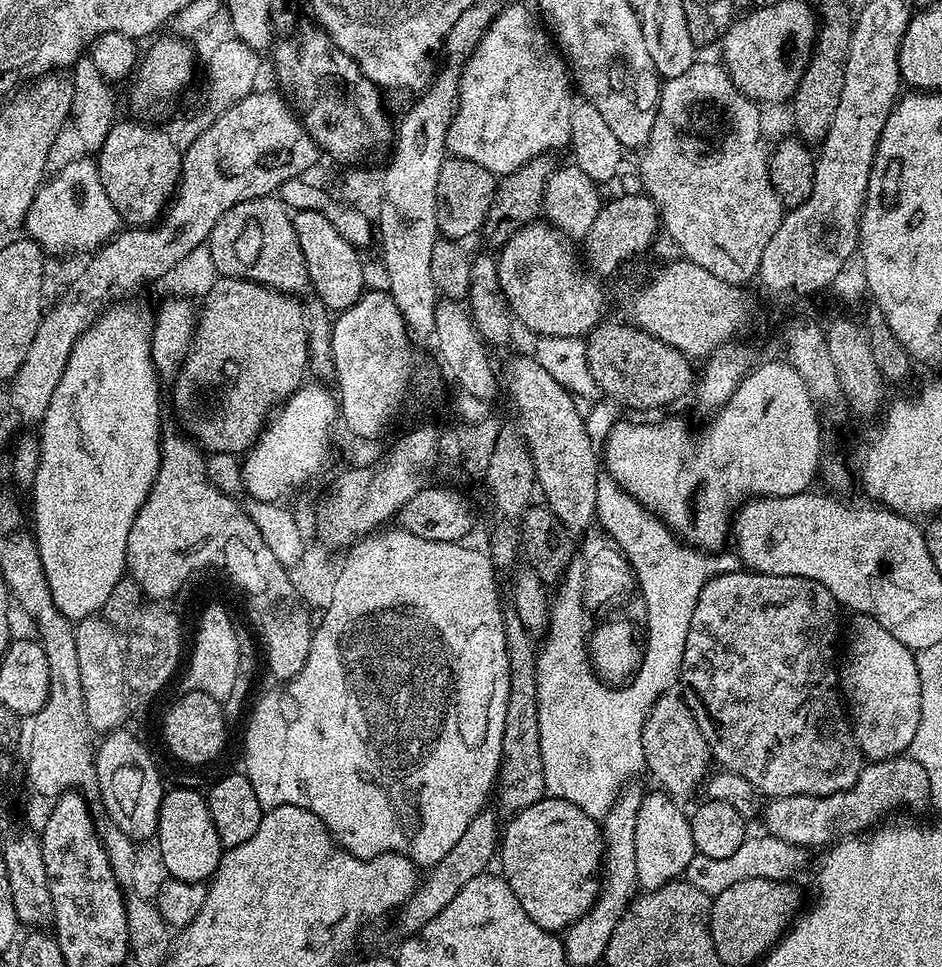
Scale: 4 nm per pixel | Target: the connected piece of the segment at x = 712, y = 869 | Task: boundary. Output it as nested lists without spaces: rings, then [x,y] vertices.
[[[767,834],[759,835],[749,835],[742,846],[738,846],[738,850],[734,850],[734,854],[729,854],[726,858],[706,858],[697,854],[686,873],[688,883],[698,886],[698,890],[714,898],[722,894],[722,890],[730,890],[730,886],[738,886],[738,882],[746,882],[750,878],[791,881],[795,872],[807,866],[809,849],[799,848],[796,844]]]

